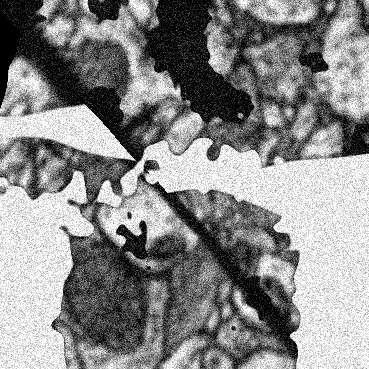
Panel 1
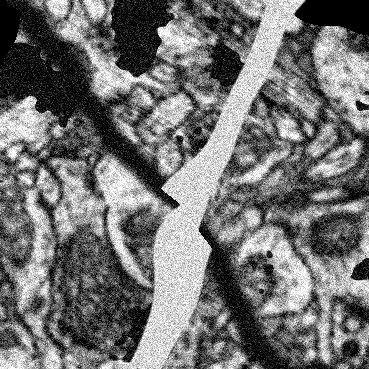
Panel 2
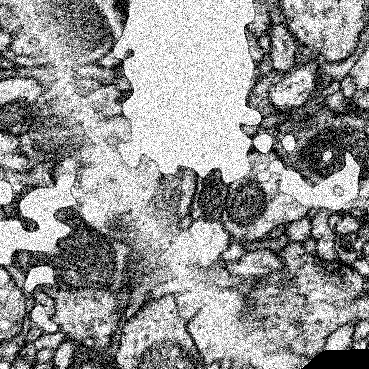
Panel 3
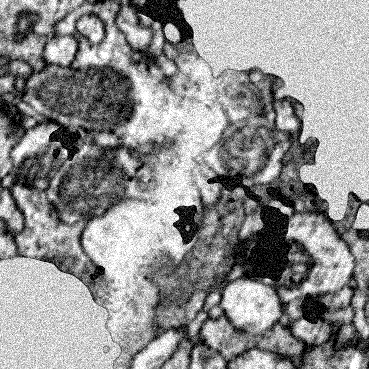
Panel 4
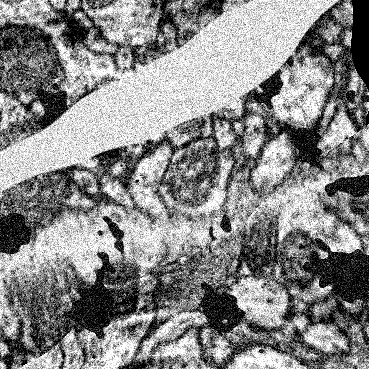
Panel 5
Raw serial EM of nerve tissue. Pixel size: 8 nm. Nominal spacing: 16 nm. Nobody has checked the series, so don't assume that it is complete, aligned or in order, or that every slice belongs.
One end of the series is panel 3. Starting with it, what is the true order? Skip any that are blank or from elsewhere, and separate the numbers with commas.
3, 5, 1, 2, 4

